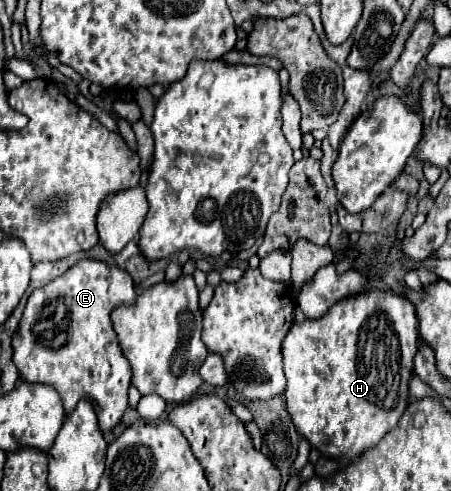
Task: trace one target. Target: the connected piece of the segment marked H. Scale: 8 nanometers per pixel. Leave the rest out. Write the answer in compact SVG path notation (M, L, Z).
M371 290L335 302L327 314L315 320L293 324L283 340L283 370L287 378L285 400L291 422L313 448L321 454L357 458L397 426L409 402L409 380L413 356L417 352L417 314L415 306L391 290Z

